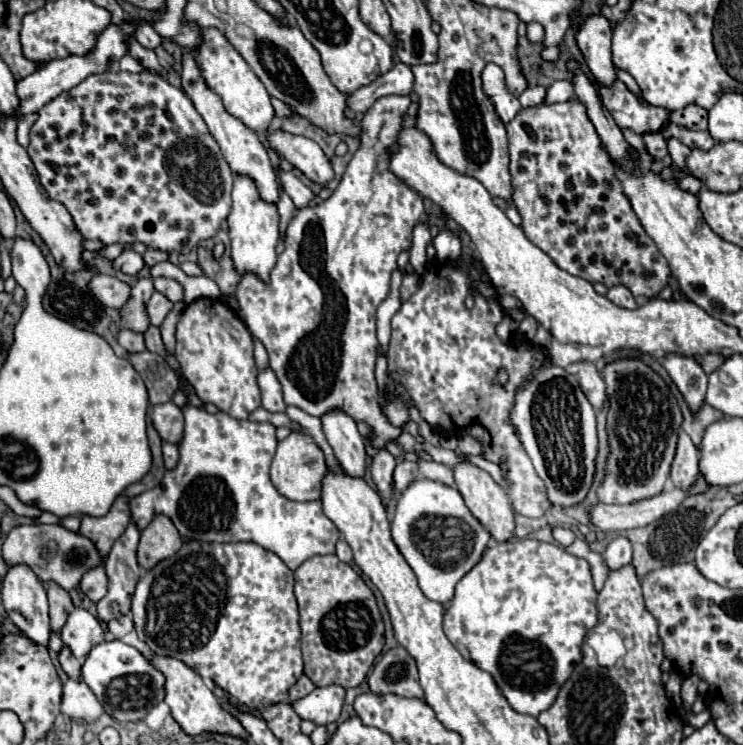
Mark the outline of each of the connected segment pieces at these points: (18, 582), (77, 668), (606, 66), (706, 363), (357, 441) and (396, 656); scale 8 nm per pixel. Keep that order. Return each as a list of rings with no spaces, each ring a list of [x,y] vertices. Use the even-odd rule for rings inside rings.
[[[20,564],[20,566],[12,566],[2,582],[2,602],[6,608],[8,618],[20,628],[20,632],[30,638],[34,644],[38,646],[48,646],[50,640],[50,618],[48,618],[48,598],[46,598],[46,588],[42,582],[38,582],[36,574]]]
[[[66,646],[62,648],[58,660],[60,660],[60,664],[62,664],[62,670],[64,670],[72,680],[80,680],[80,678],[82,678],[82,664],[80,664],[80,660],[74,658],[74,654],[70,654],[70,650],[66,650]]]
[[[604,16],[588,18],[580,26],[576,40],[596,82],[614,82],[616,70],[610,54],[610,42],[612,42],[610,22]]]
[[[710,354],[710,356],[706,356],[706,358],[696,358],[696,360],[698,360],[700,366],[706,370],[706,374],[710,374],[710,370],[716,370],[716,368],[724,362],[724,358],[718,356],[718,354]]]
[[[334,408],[326,412],[322,418],[322,430],[328,444],[334,450],[340,466],[346,474],[362,474],[366,472],[366,448],[364,438],[358,432],[356,420],[348,416],[344,410]]]
[[[396,646],[388,650],[368,674],[370,690],[376,694],[398,694],[406,698],[424,698],[424,690],[418,682],[416,660],[406,648]]]

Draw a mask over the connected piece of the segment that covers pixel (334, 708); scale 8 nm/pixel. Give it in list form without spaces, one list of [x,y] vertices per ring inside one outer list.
[[[342,686],[316,688],[308,696],[296,700],[292,704],[292,708],[302,720],[310,720],[316,726],[326,726],[340,718],[344,694],[346,694],[346,690]]]

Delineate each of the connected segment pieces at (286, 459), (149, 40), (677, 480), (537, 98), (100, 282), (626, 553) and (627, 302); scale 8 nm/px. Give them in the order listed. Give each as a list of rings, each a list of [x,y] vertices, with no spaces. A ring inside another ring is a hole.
[[[292,432],[288,438],[278,442],[278,450],[274,454],[272,468],[270,468],[270,478],[282,496],[286,496],[290,500],[306,502],[306,500],[320,498],[321,482],[326,470],[327,466],[322,450],[318,446],[314,446],[310,438],[302,438],[302,434]]]
[[[138,26],[136,40],[148,50],[154,50],[154,48],[158,48],[162,44],[162,38],[158,38],[158,34],[156,34],[156,30],[152,26]]]
[[[680,430],[678,448],[672,462],[672,480],[676,486],[690,486],[698,476],[698,448],[692,444],[690,436]]]
[[[530,86],[522,96],[520,96],[520,104],[524,108],[530,108],[530,106],[536,106],[544,100],[546,96],[546,88],[544,86]]]
[[[96,274],[88,282],[88,288],[108,308],[122,308],[130,296],[130,286],[126,282],[120,282],[118,278],[106,274]]]
[[[626,536],[614,538],[608,544],[606,552],[604,552],[604,560],[606,560],[610,570],[616,570],[624,564],[630,564],[632,562],[632,544],[630,544],[630,540]]]
[[[612,286],[606,292],[606,298],[610,298],[610,302],[618,302],[618,306],[622,308],[636,308],[636,298],[630,294],[630,290],[626,290],[626,286]]]

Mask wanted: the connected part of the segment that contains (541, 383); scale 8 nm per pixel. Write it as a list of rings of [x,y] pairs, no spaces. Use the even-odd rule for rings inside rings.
[[[552,362],[542,364],[530,382],[518,386],[510,424],[516,428],[536,474],[542,478],[548,500],[562,508],[584,502],[596,472],[598,436],[594,408],[580,390],[578,378]]]

